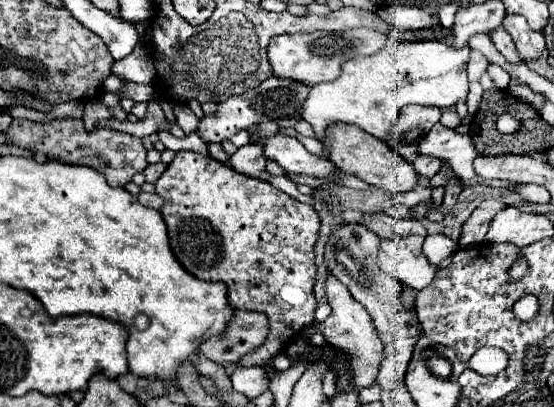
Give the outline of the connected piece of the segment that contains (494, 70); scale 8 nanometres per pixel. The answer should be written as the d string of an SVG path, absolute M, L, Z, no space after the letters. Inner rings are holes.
M489 65L489 67L487 67L487 73L489 73L489 77L495 81L495 85L499 85L499 89L505 89L505 87L509 85L509 81L511 81L509 73L507 73L505 69L501 69L499 65Z

